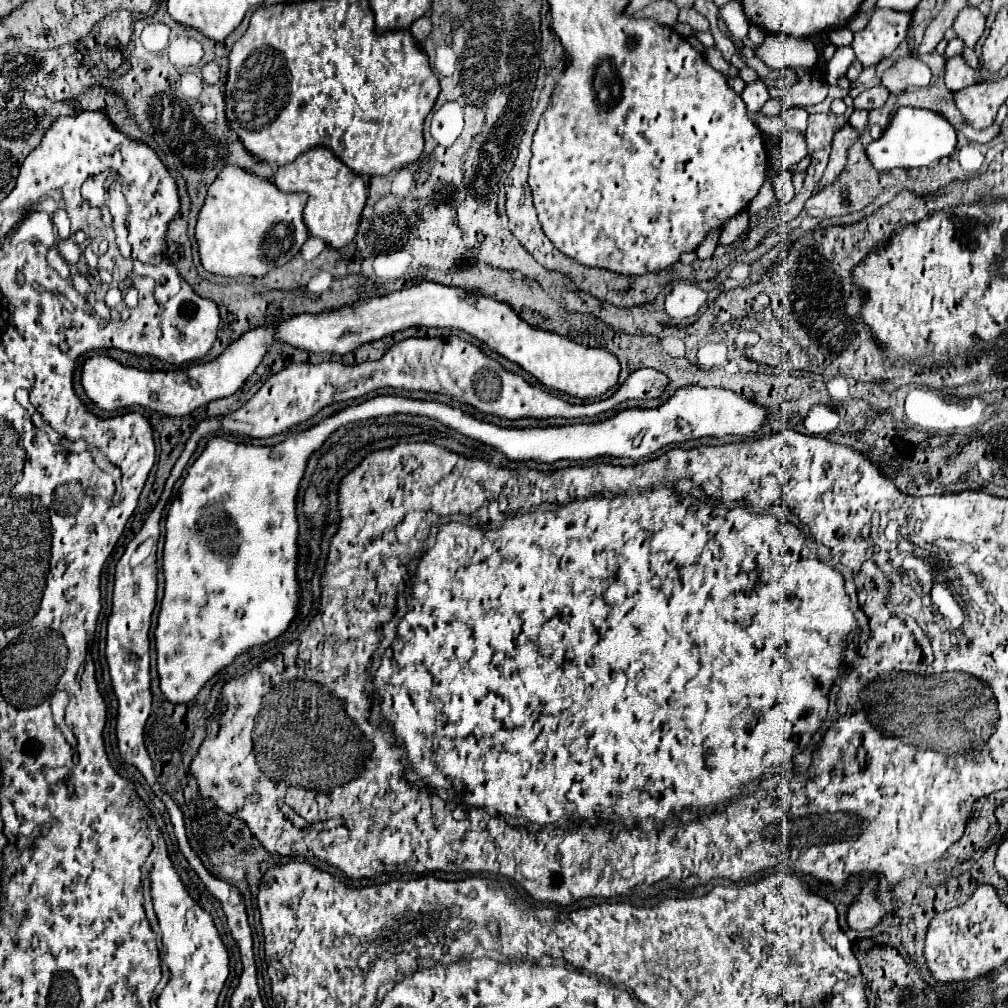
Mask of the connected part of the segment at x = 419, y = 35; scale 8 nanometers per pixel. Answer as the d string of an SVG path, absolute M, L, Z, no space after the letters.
M428 15L420 17L420 19L410 27L410 31L412 31L414 39L416 39L418 43L422 43L422 41L426 39L426 35L432 31L432 21L430 21L430 17L428 17Z

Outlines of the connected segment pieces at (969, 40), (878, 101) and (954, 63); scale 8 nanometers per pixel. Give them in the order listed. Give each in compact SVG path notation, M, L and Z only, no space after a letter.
M966 7L958 13L958 17L954 19L952 29L956 31L956 35L964 41L966 47L974 47L976 41L982 37L984 33L984 21L986 17L976 9L976 7Z
M876 85L872 89L862 91L856 99L854 99L854 109L876 109L882 107L888 99L888 89L884 85Z
M956 55L956 57L952 57L952 59L946 61L944 83L946 83L946 87L948 87L952 93L956 93L956 91L960 91L960 89L964 89L964 87L970 87L972 83L976 83L976 79L974 79L974 69L968 67L960 55Z

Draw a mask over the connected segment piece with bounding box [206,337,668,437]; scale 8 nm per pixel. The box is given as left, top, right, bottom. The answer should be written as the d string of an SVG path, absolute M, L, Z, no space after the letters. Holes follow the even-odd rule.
M412 337L392 345L380 361L362 363L362 365L342 365L342 363L292 363L280 373L272 375L258 393L236 413L226 417L216 417L210 423L210 431L226 431L244 437L272 437L276 433L286 431L292 425L298 425L310 419L322 407L362 397L370 391L380 387L396 387L408 391L430 391L430 393L444 393L460 403L472 405L482 413L492 413L506 419L520 419L520 417L592 417L604 411L610 411L614 405L628 401L628 399L656 399L668 385L668 377L656 369L638 369L634 371L626 383L622 383L612 397L584 403L584 405L570 405L556 395L546 393L540 387L526 383L520 375L506 371L498 361L488 357L478 345L472 345L460 337L440 339L440 337ZM480 373L480 397L476 395L474 377Z

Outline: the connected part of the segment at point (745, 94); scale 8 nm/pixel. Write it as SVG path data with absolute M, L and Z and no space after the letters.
M756 79L754 83L748 83L746 89L742 91L742 99L744 99L748 111L758 111L758 109L766 103L768 97L770 97L770 95L768 95L766 83L760 81L760 79Z

